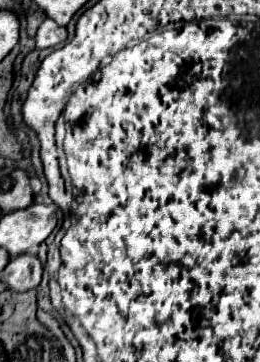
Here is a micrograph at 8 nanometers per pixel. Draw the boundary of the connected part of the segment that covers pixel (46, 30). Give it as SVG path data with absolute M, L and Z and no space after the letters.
M45 19L35 35L35 47L37 49L47 49L47 47L55 47L59 43L63 43L67 39L67 31L65 27L55 25L55 21Z

